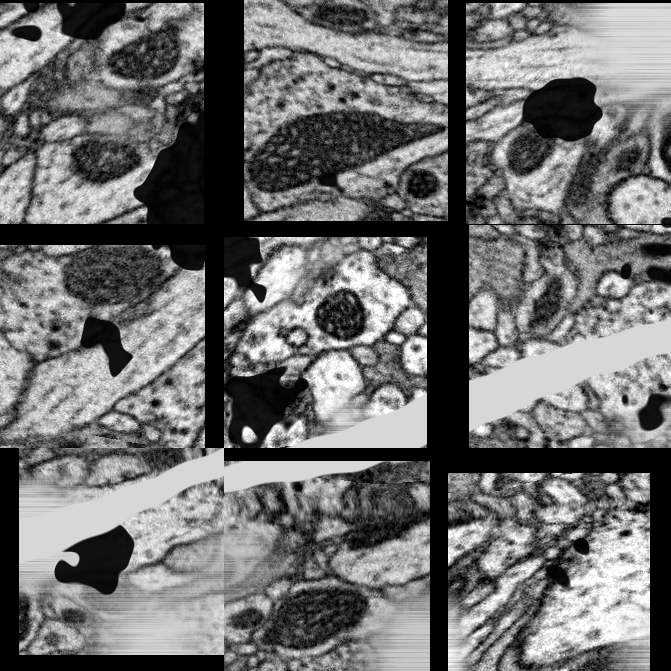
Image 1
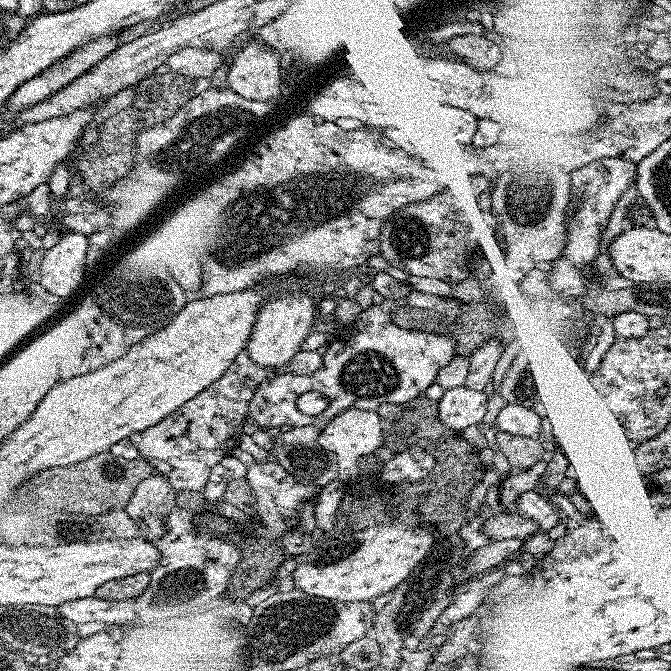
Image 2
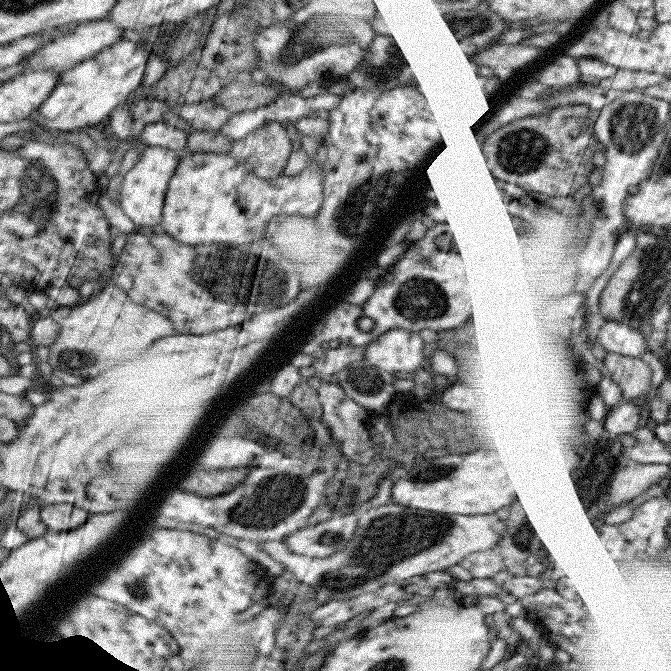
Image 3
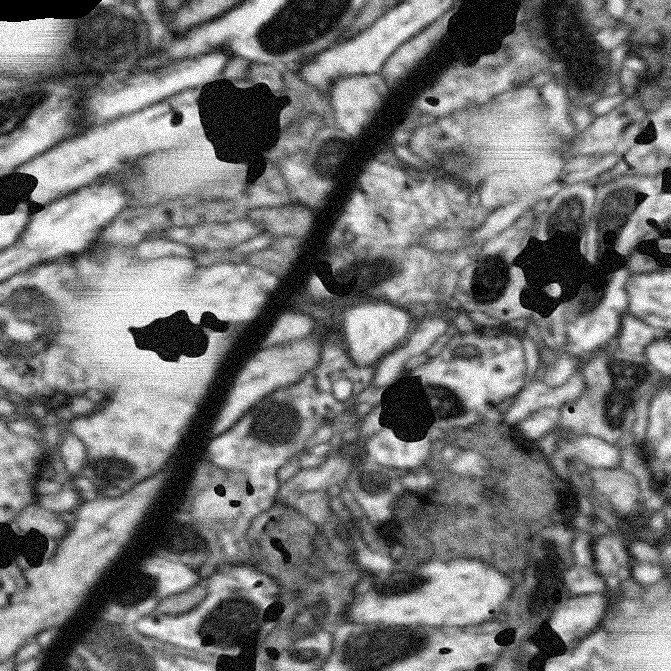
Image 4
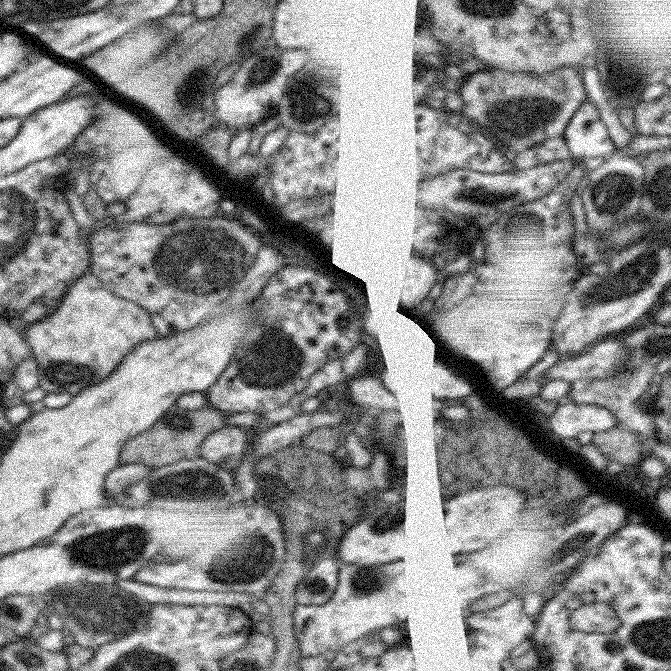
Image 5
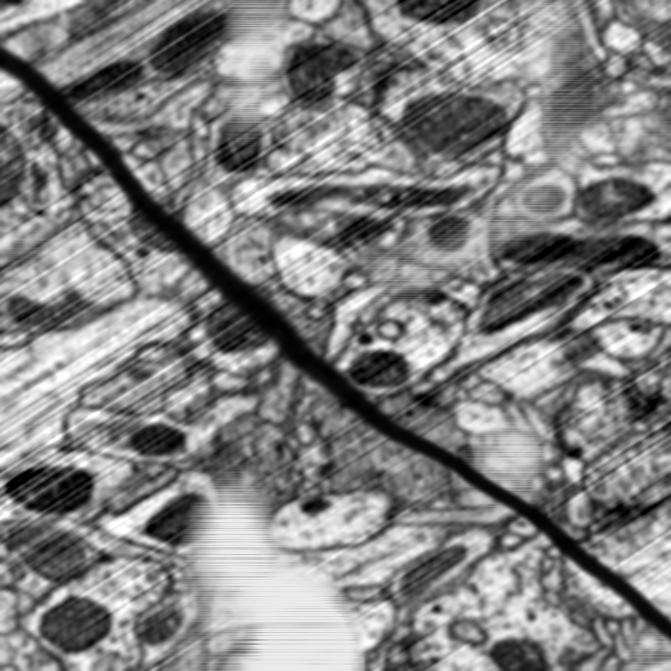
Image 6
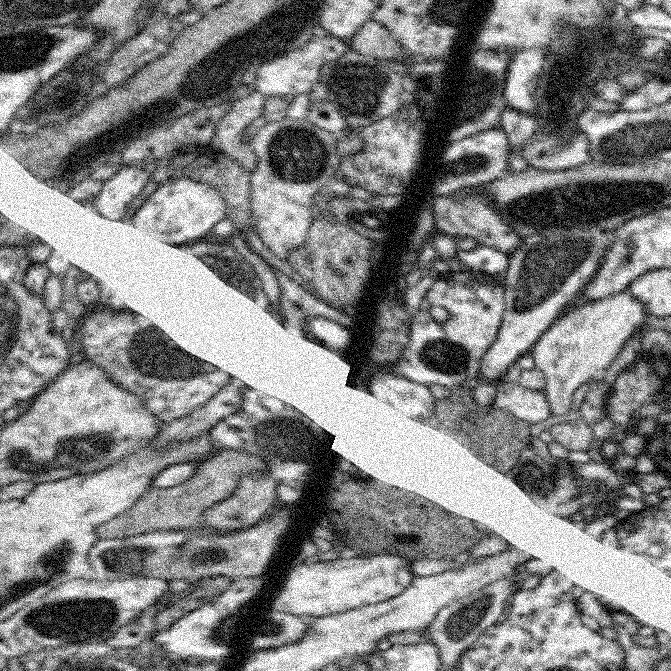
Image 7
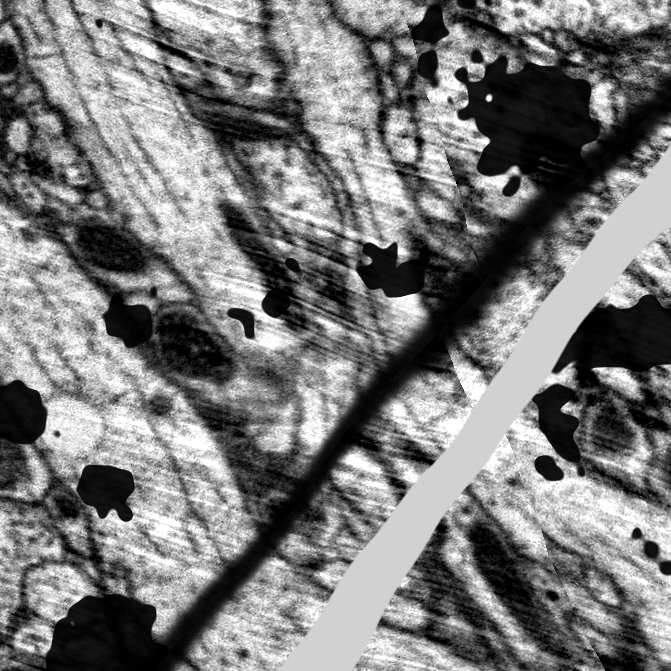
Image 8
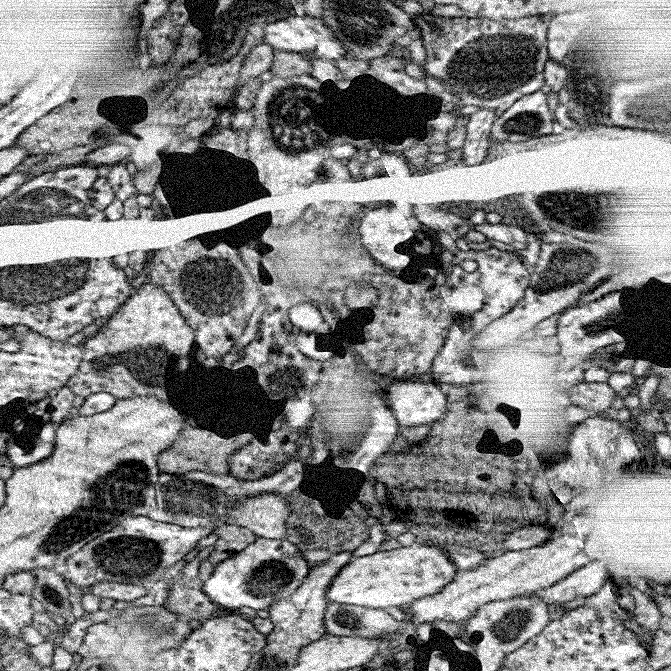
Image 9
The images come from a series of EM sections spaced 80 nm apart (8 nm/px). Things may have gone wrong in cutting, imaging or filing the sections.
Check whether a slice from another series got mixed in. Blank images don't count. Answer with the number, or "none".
8

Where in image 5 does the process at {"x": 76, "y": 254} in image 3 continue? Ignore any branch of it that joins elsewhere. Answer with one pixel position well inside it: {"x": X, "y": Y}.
{"x": 14, "y": 248}

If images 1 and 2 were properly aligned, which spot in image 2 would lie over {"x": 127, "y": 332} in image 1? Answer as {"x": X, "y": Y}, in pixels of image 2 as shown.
{"x": 145, "y": 361}

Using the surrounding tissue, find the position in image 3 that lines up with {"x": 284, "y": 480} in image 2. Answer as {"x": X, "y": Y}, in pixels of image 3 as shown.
{"x": 345, "y": 393}

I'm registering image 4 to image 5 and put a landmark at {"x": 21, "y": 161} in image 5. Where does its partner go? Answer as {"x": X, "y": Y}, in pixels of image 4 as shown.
{"x": 28, "y": 263}

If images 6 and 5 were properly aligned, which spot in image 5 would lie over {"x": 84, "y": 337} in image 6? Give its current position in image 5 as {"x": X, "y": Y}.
{"x": 122, "y": 390}

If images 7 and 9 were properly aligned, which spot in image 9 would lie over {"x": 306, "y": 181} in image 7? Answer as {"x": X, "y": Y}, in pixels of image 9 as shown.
{"x": 309, "y": 149}

